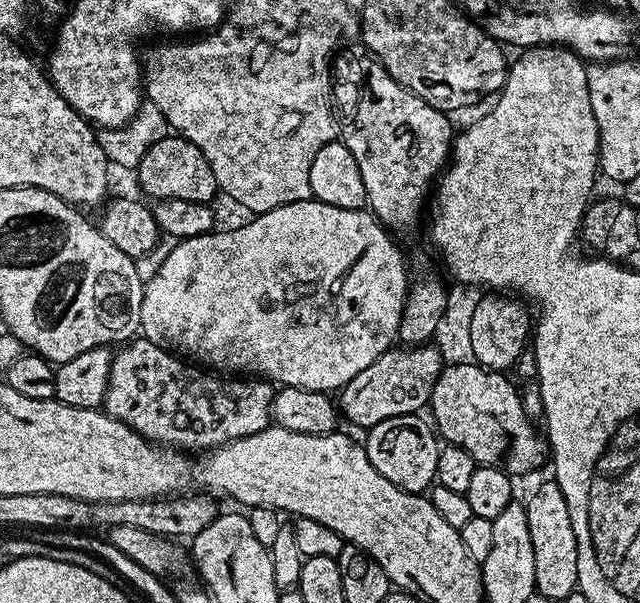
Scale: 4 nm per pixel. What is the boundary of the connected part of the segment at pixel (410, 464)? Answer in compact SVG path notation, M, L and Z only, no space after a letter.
M419 414L390 417L378 425L367 428L368 439L363 440L364 451L370 457L370 465L394 485L404 491L424 493L436 483L438 453L442 446L433 424Z

